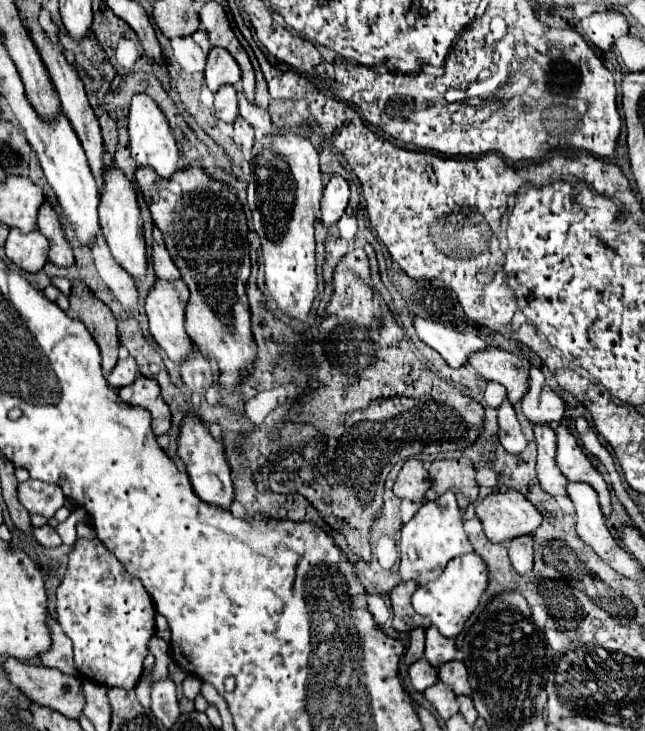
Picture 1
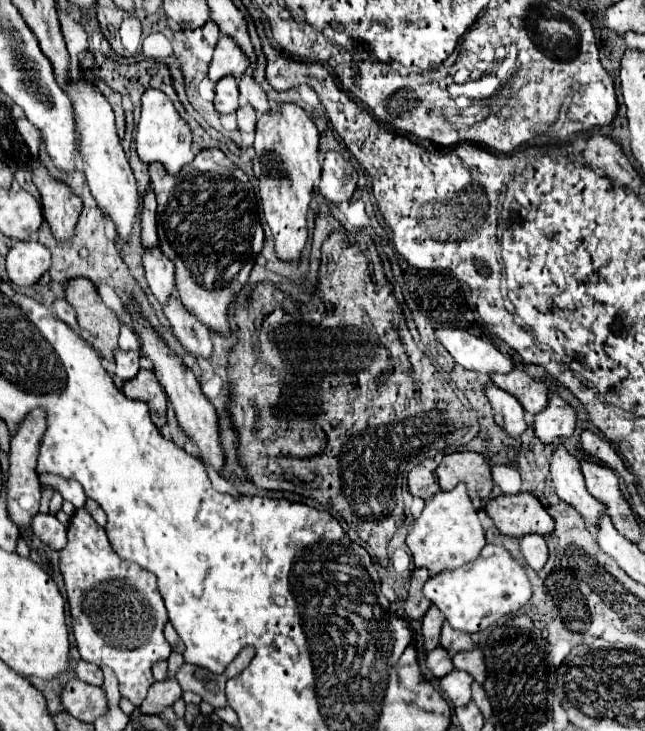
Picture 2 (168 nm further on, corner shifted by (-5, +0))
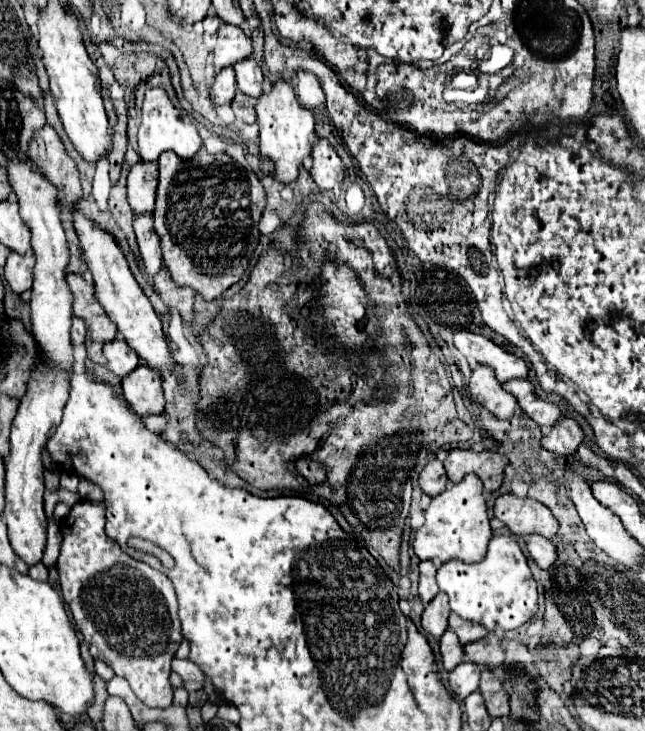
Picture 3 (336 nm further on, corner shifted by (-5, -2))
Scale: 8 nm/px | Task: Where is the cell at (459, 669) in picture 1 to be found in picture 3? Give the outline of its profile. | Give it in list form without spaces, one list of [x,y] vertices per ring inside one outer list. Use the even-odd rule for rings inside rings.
[[[488,633],[486,637],[482,637],[482,641],[476,641],[474,645],[464,645],[464,653],[468,661],[490,669],[498,669],[506,659],[502,639],[496,633]]]

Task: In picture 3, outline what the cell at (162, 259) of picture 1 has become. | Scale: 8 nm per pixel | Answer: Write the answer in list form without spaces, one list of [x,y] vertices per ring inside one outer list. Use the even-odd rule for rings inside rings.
[[[140,161],[128,173],[128,203],[136,215],[154,211],[154,195],[158,185],[158,161]]]

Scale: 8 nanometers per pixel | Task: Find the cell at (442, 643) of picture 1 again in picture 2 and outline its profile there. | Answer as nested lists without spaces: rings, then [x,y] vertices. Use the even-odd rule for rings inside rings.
[[[444,623],[442,633],[440,633],[440,647],[446,649],[450,657],[454,657],[460,651],[470,651],[474,647],[474,643],[472,643],[472,637],[468,633],[454,631],[448,623]]]

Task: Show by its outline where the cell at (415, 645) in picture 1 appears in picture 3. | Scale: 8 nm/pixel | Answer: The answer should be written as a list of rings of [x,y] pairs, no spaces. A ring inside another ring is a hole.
[[[438,593],[424,609],[422,613],[422,627],[426,633],[434,635],[436,639],[442,637],[442,633],[448,629],[448,615],[450,615],[450,605],[446,593]]]

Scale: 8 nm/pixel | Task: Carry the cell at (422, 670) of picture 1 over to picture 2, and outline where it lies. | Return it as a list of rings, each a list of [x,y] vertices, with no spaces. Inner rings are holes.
[[[436,647],[434,651],[428,653],[428,657],[426,657],[426,667],[428,667],[430,673],[432,673],[434,677],[438,677],[438,679],[444,677],[444,675],[448,675],[448,673],[454,669],[448,653],[446,653],[442,647]]]

